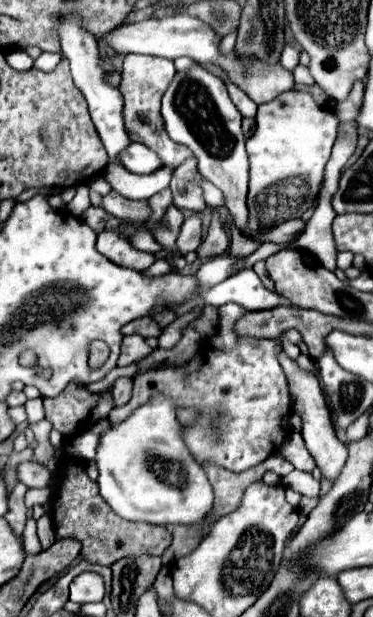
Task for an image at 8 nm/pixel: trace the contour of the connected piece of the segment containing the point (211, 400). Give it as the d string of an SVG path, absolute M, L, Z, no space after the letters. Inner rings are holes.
M225 304L219 308L219 330L199 350L199 354L181 368L159 368L159 370L147 370L141 376L133 380L133 396L131 400L121 406L113 408L109 412L109 422L115 424L119 420L125 420L135 412L135 408L143 406L155 392L169 394L177 408L183 406L197 406L201 408L201 416L195 426L183 426L185 444L195 456L195 460L201 462L213 462L221 468L227 468L231 472L243 472L265 458L269 458L273 452L281 448L287 434L287 420L291 416L291 396L287 388L287 380L283 374L283 368L277 362L277 350L281 340L255 340L255 338L241 338L233 332L233 324L237 316L243 316L245 308L237 304Z

